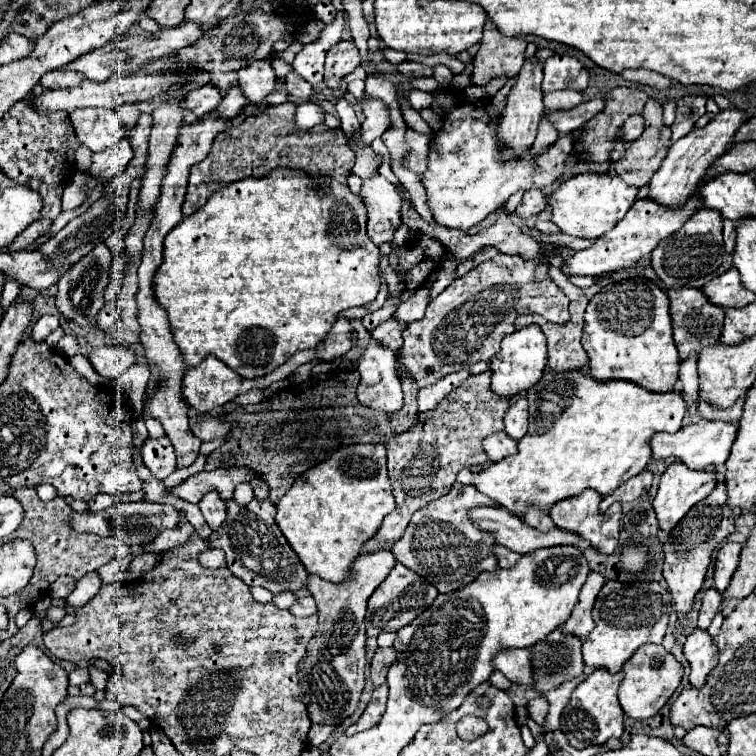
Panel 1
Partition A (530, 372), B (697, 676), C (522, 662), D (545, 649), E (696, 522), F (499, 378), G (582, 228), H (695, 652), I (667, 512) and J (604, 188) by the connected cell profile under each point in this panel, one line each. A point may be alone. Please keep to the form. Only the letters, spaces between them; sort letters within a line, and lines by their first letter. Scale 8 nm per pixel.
A F
B H
C
D
E
G J
I

